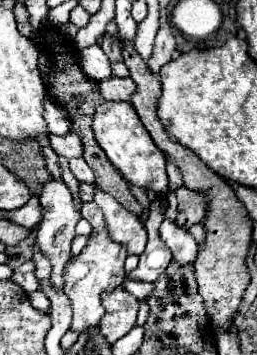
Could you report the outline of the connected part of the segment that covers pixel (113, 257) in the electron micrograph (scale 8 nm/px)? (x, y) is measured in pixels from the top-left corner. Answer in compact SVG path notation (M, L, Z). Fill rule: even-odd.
M95 202L83 204L81 210L83 218L87 218L93 226L91 238L87 242L87 246L83 248L83 252L75 258L71 258L65 264L63 270L63 278L65 278L65 294L71 300L71 308L73 308L73 320L71 320L71 332L83 334L95 326L99 326L99 320L103 318L103 306L101 306L101 294L105 290L115 290L117 286L123 284L125 278L125 270L123 270L123 262L127 258L127 250L113 242L111 238L107 238L107 228L103 224L103 212L95 206Z

